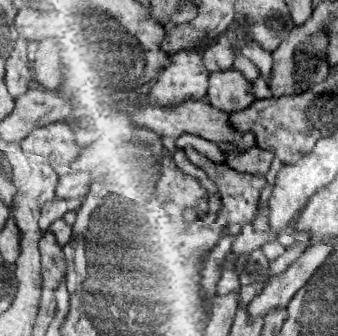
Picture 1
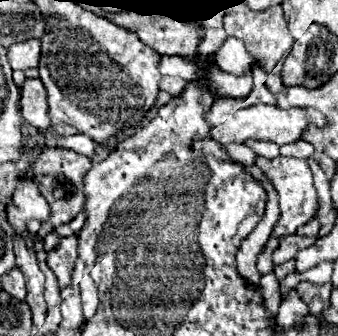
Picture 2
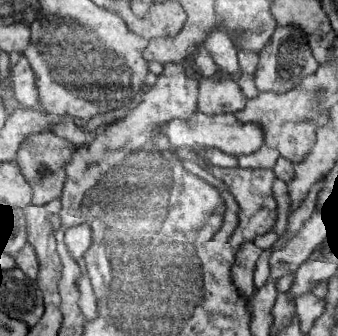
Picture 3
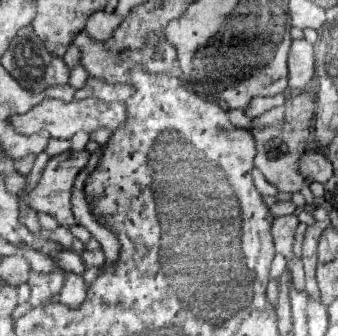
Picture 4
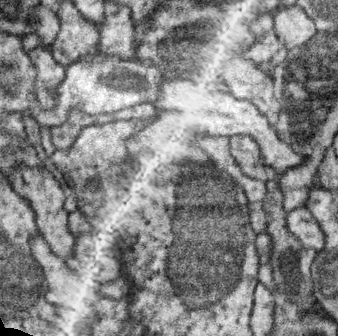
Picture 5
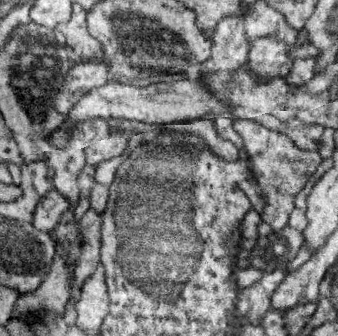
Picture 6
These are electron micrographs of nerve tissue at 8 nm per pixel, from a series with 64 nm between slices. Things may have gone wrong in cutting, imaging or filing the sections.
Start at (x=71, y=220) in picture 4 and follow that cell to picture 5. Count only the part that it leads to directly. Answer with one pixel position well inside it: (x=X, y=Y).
(x=98, y=153)

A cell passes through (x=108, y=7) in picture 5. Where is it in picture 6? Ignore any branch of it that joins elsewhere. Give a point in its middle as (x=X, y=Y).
(x=230, y=46)

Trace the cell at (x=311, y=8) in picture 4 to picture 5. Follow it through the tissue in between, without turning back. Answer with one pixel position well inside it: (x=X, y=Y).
(x=293, y=27)

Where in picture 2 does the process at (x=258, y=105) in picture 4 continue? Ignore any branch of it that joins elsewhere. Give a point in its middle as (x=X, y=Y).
(x=84, y=145)

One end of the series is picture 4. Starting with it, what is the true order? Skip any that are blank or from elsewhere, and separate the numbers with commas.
4, 2, 3, 1, 6, 5

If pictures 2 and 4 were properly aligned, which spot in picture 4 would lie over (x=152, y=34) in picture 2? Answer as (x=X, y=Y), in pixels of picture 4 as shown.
(x=175, y=1)

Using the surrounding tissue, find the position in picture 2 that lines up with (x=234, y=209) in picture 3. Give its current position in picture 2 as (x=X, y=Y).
(x=271, y=201)

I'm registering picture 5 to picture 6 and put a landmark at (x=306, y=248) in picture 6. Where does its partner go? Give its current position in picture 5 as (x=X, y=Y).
(x=64, y=245)

